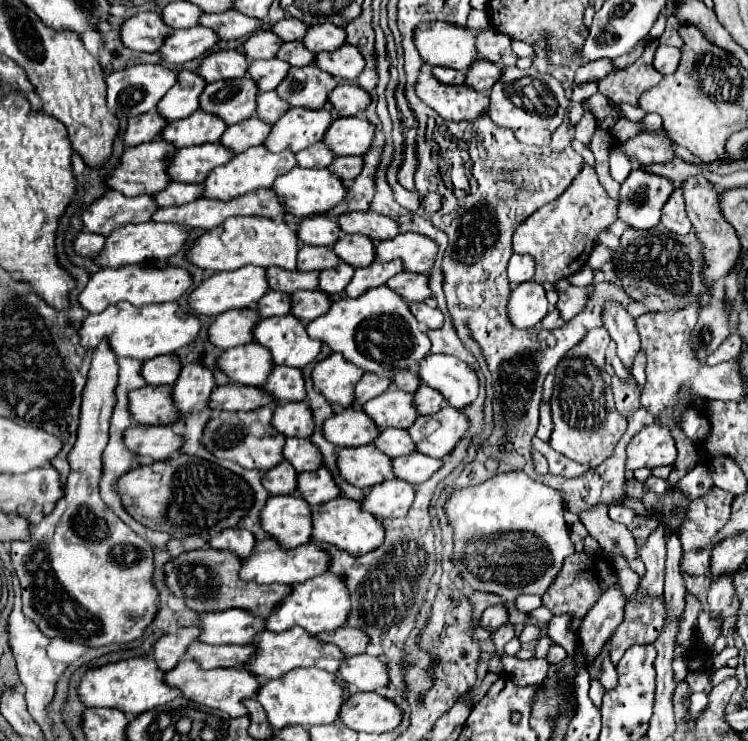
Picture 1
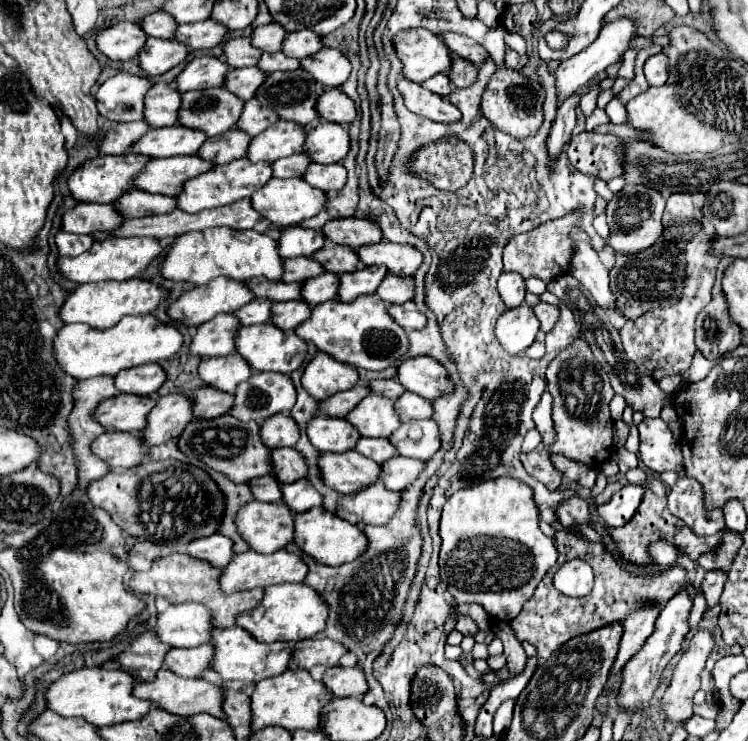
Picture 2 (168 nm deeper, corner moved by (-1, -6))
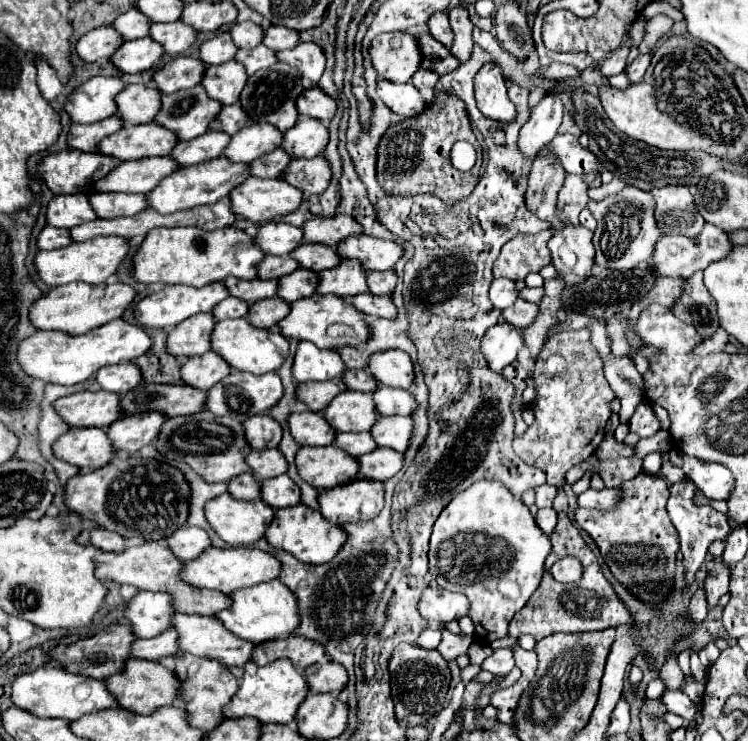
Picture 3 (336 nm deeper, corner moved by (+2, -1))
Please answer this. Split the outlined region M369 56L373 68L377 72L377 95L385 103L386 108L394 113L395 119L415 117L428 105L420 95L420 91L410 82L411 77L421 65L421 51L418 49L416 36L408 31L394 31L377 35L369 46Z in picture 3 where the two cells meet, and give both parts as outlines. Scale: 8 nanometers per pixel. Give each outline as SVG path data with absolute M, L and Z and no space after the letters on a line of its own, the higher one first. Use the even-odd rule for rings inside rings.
M408 31L377 35L370 41L368 52L378 79L394 84L410 82L421 65L416 36Z
M378 80L377 95L386 108L394 113L395 119L415 117L428 105L411 82L394 84L392 81Z

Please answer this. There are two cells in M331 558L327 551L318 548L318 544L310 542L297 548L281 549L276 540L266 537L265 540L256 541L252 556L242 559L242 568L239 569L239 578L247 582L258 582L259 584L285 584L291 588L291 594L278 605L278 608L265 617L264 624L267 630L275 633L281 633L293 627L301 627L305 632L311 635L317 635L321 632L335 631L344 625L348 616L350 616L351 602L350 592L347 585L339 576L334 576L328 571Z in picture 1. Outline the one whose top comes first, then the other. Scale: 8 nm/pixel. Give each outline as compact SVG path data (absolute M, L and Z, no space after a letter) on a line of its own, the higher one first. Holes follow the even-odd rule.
M266 537L265 540L256 541L252 556L242 559L242 568L239 569L239 578L247 582L259 584L291 584L302 583L328 572L331 558L327 551L318 548L318 544L310 542L297 548L281 549L276 540Z
M325 572L302 583L291 584L291 594L278 605L278 608L265 617L264 624L267 630L281 633L293 627L301 627L311 635L321 632L335 631L344 625L350 616L351 602L347 585L339 576Z

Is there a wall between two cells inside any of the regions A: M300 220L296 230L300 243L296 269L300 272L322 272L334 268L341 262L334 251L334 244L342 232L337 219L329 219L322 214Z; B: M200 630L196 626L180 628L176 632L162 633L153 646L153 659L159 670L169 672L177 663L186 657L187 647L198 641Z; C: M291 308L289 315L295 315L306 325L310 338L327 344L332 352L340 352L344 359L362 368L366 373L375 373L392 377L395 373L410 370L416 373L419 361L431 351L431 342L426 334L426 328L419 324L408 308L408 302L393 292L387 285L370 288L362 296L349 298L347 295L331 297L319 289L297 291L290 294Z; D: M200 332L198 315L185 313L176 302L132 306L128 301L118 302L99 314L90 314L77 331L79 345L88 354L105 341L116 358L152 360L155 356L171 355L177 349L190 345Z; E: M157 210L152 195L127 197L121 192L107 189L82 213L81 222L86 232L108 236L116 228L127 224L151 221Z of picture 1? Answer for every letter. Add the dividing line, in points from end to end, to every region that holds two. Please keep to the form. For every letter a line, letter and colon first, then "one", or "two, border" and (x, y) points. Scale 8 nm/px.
A: two, border (300, 245), (313, 244), (333, 247)
B: one
C: two, border (332, 297), (329, 307), (306, 325)
D: one
E: one

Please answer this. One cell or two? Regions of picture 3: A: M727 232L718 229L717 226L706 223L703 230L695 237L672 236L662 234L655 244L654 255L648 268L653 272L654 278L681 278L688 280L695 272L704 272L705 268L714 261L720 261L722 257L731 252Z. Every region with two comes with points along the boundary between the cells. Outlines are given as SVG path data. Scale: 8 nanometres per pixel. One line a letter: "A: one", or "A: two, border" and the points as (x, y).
A: one

